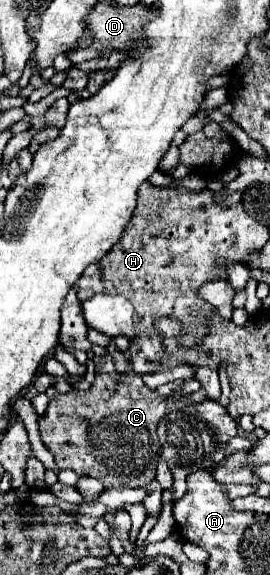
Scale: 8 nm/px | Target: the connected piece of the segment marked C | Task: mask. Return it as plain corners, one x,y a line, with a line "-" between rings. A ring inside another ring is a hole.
103,354
95,358
95,380
89,390
71,390
67,394
57,394
49,400
47,412
39,418
39,432
43,444
55,456
59,468
69,468
79,476
93,476
101,480
107,488
109,486
129,486
139,488
147,486
155,478
157,460
161,456
161,446
157,438
157,424
159,420
179,406
177,400
171,396
161,396
157,390
151,390
139,374
133,370
129,372
115,372
115,364
111,354

